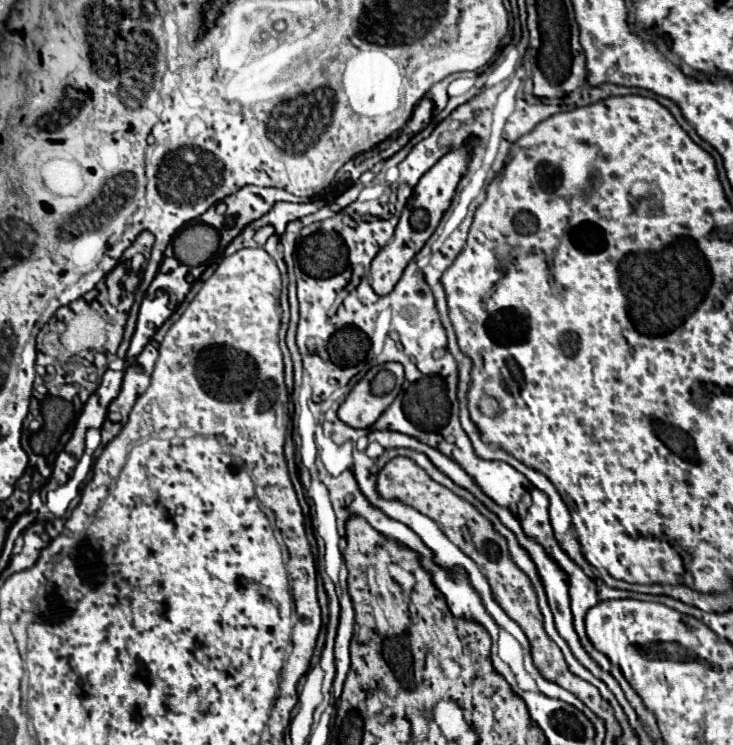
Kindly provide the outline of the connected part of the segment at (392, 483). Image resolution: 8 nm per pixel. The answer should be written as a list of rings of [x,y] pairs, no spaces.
[[[394,458],[380,470],[378,482],[376,482],[376,492],[384,500],[400,500],[406,506],[412,506],[414,510],[418,510],[424,516],[432,518],[440,526],[440,530],[446,534],[446,538],[452,544],[456,544],[468,558],[472,558],[478,564],[480,572],[488,578],[492,596],[496,598],[500,608],[524,630],[524,634],[532,642],[532,660],[534,660],[534,666],[540,670],[540,674],[544,678],[548,678],[550,682],[556,682],[558,686],[566,688],[572,694],[576,694],[576,686],[580,686],[580,690],[588,690],[588,686],[592,686],[592,684],[576,678],[568,670],[560,648],[544,632],[542,614],[540,614],[540,608],[538,608],[538,602],[536,602],[536,594],[530,586],[530,580],[510,560],[506,540],[498,532],[494,532],[492,524],[470,502],[462,500],[460,496],[456,496],[448,488],[436,484],[422,468],[418,468],[408,458]]]

